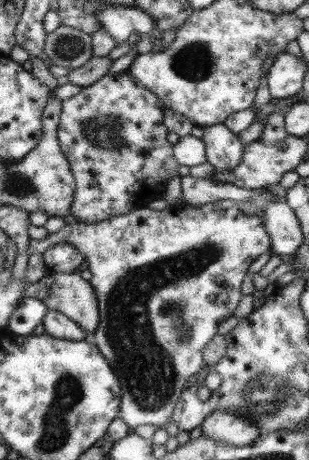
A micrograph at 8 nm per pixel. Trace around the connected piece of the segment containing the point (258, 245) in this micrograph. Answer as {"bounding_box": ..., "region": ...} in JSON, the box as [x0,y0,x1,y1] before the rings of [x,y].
{"bounding_box":[26,203,271,430],"region":[[[212,203],[196,207],[186,205],[168,206],[160,211],[152,210],[146,206],[136,208],[122,215],[112,216],[104,221],[94,223],[76,221],[74,224],[65,224],[60,228],[60,231],[50,233],[44,236],[44,239],[30,240],[26,254],[28,256],[34,253],[42,254],[46,249],[58,243],[66,243],[74,247],[83,258],[86,266],[88,266],[87,270],[92,274],[88,284],[92,286],[97,300],[99,326],[89,336],[89,340],[99,349],[102,357],[107,359],[112,373],[116,375],[116,379],[120,383],[121,400],[117,416],[132,430],[140,424],[153,425],[156,428],[164,427],[180,397],[181,391],[185,387],[188,377],[194,376],[204,367],[201,354],[203,347],[217,334],[216,327],[218,327],[218,323],[233,315],[240,297],[242,297],[241,284],[243,279],[248,276],[248,267],[258,258],[258,255],[270,254],[271,252],[270,236],[266,233],[260,215],[247,215],[237,205],[227,209],[213,209]]]}

